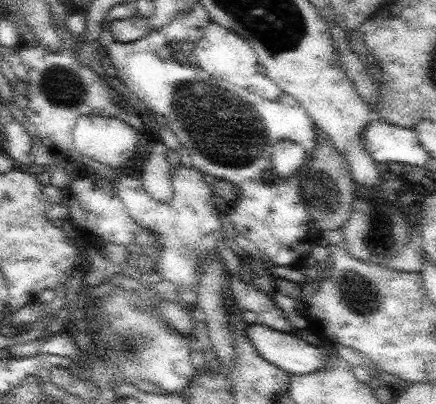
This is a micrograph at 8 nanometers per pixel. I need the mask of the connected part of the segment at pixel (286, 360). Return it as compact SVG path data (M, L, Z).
M248 324L247 337L266 361L290 374L304 375L320 370L329 354L323 348L323 343L314 346L294 333L262 324Z

